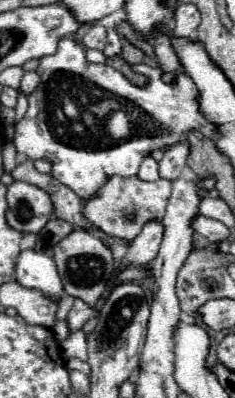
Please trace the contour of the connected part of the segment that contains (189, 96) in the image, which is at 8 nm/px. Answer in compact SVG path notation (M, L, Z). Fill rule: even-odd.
M72 37L62 39L54 55L40 59L38 75L42 81L28 95L30 105L24 119L16 123L16 151L32 161L50 161L54 179L70 187L80 199L88 199L110 175L136 175L146 155L154 149L164 151L178 139L184 139L192 129L210 139L218 137L216 125L200 113L198 87L186 73L178 75L174 87L162 83L162 71L158 71L158 67L140 65L140 73L146 81L144 85L134 85L120 71L108 65L88 63L84 47ZM68 109L76 109L78 115L68 115ZM116 111L126 111L130 123L130 135L118 141L110 137L106 129Z

